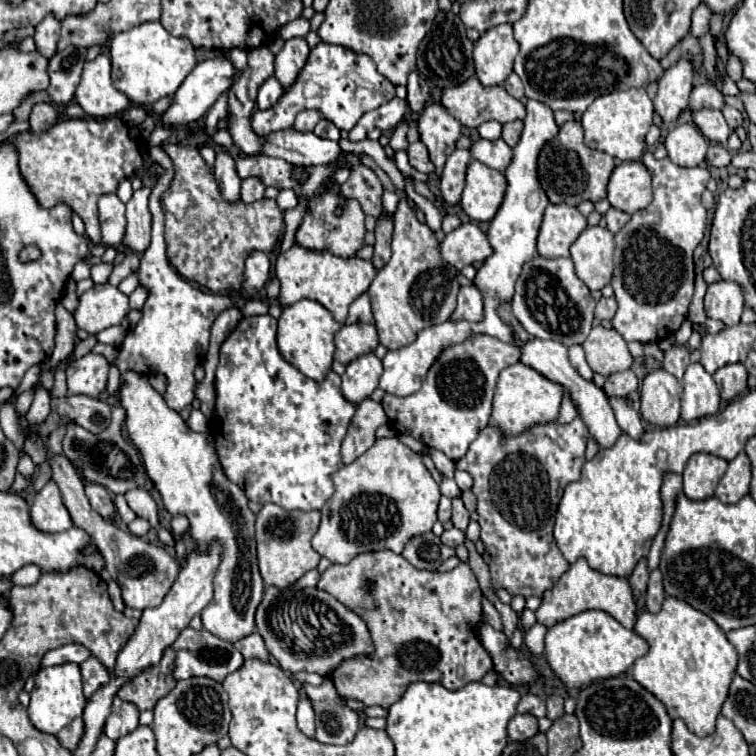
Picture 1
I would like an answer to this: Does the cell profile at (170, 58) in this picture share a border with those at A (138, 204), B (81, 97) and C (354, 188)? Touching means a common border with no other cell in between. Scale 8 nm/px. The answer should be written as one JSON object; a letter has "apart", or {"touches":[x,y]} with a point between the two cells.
{"A":"apart","B":{"touches":[112,81]},"C":"apart"}

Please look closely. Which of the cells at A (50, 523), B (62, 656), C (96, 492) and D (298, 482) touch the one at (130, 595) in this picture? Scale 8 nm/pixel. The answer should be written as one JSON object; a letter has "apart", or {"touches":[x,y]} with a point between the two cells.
{"A":{"touches":[63,502]},"B":"apart","C":{"touches":[91,506]},"D":"apart"}

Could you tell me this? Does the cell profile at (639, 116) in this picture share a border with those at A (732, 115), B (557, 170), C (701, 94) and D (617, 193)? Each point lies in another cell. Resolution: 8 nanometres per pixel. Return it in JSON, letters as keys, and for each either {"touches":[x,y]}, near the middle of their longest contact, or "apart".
{"A":"apart","B":{"touches":[594,148]},"C":"apart","D":{"touches":[629,160]}}

